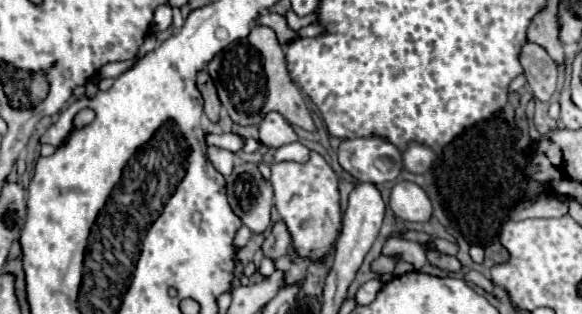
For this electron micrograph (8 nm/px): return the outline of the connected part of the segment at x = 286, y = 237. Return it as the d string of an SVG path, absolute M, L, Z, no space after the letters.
M277 221L273 225L269 237L263 243L263 253L271 259L277 259L287 251L289 245L291 245L291 233L287 231L287 225L283 221Z

